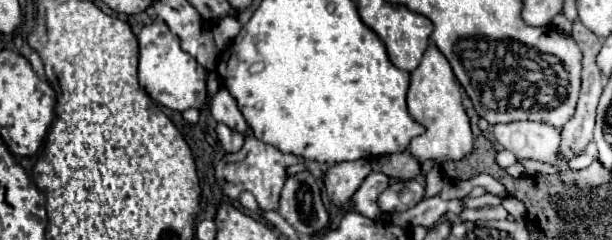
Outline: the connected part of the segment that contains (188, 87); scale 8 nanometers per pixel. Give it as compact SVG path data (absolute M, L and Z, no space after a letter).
M158 21L142 29L140 37L140 65L138 79L146 93L174 111L186 111L190 107L204 107L208 103L206 97L206 69L198 67L190 53L182 51L180 39L166 27L166 23Z

